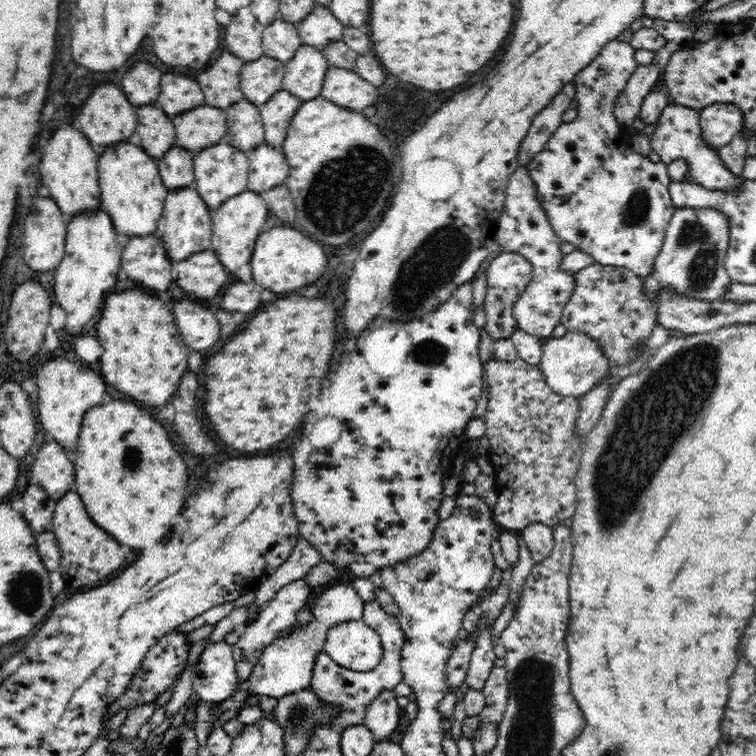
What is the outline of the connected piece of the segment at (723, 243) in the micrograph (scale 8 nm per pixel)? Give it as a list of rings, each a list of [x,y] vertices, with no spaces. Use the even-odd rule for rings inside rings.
[[[676,209],[668,223],[662,248],[654,259],[650,276],[642,278],[643,295],[651,304],[658,305],[658,296],[662,292],[675,292],[678,296],[699,300],[700,302],[724,301],[731,285],[725,267],[725,256],[729,245],[729,224],[724,215],[712,209]]]

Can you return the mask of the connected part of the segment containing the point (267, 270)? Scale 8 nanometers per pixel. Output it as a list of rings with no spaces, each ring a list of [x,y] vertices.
[[[274,226],[266,232],[261,232],[256,239],[251,256],[252,276],[258,284],[270,286],[274,292],[288,292],[304,288],[316,282],[326,270],[328,258],[324,248],[312,238],[290,226]]]

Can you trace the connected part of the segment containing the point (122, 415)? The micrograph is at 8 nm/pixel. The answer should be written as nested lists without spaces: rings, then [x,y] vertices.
[[[128,399],[91,406],[84,411],[82,428],[72,452],[75,464],[73,486],[86,504],[86,511],[99,527],[110,532],[118,542],[138,550],[150,550],[168,536],[168,528],[184,504],[184,490],[188,482],[188,466],[180,456],[178,446],[172,442],[162,422],[148,422],[154,420],[148,410]]]

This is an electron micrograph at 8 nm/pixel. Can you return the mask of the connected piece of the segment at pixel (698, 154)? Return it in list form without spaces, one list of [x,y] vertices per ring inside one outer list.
[[[668,101],[662,109],[651,138],[652,152],[660,157],[661,162],[666,165],[670,165],[676,160],[688,163],[688,176],[700,187],[712,192],[721,190],[721,192],[733,194],[733,196],[743,189],[744,179],[738,174],[733,174],[720,157],[719,148],[713,148],[704,139],[702,125],[700,125],[700,109],[688,108],[675,101]]]

